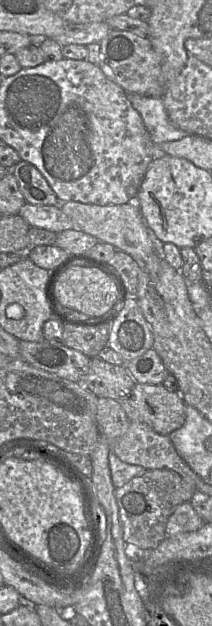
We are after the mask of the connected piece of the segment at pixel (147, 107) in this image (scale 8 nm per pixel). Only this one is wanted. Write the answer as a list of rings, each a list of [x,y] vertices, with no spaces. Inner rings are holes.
[[[127,93],[127,97],[140,114],[151,143],[159,145],[192,135],[170,122],[161,97],[145,97],[135,93]]]

